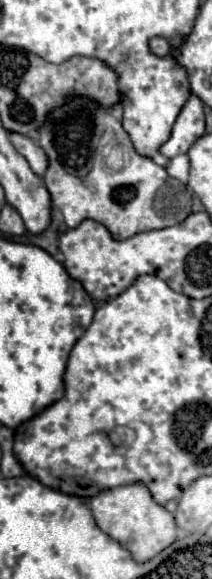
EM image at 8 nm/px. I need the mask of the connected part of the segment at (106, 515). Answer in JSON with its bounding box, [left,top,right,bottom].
[90,483,178,563]

